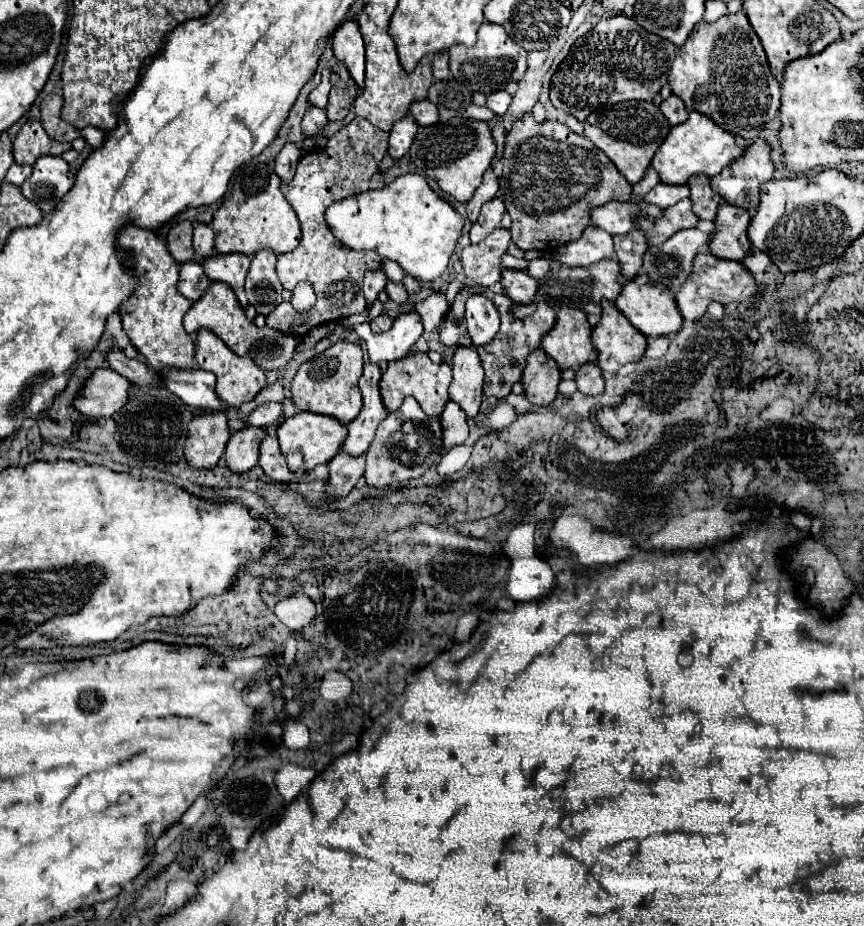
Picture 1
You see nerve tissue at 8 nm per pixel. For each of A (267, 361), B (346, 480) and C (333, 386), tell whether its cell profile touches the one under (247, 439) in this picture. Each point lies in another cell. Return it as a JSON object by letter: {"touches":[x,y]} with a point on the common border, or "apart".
{"A":"apart","B":"apart","C":"apart"}

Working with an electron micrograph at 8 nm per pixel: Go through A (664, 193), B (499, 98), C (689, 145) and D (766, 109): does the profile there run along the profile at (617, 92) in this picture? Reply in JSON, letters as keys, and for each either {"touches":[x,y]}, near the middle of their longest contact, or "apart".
{"A":"apart","B":"apart","C":"apart","D":{"touches":[670,64]}}

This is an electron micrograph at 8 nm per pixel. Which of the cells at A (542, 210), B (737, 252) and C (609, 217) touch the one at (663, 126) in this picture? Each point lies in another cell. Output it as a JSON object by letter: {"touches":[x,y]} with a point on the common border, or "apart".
{"A":{"touches":[608,158]},"B":"apart","C":"apart"}

